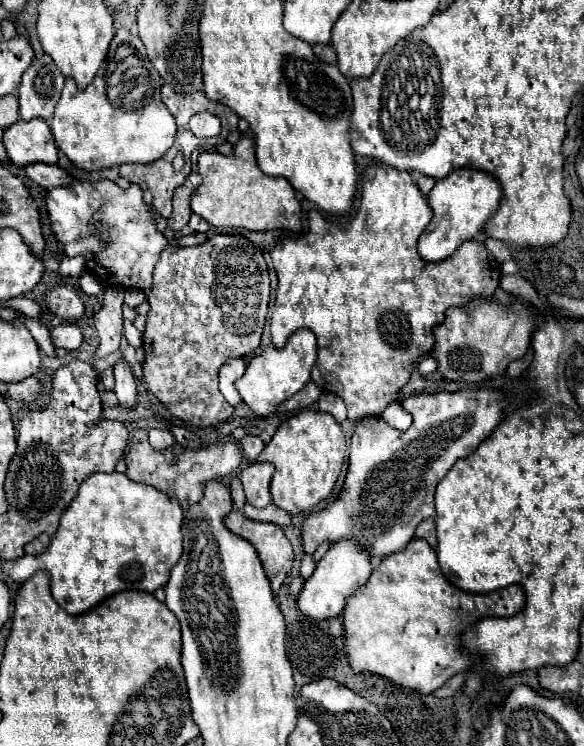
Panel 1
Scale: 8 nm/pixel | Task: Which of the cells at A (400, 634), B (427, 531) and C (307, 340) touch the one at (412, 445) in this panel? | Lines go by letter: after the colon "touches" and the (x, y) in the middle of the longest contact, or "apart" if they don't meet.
A: touches (398, 550)
B: touches (419, 523)
C: apart

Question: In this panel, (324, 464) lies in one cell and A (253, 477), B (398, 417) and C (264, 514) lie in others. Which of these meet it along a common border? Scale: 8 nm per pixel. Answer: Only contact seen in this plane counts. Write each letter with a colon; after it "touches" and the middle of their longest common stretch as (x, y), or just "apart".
A: touches (271, 477)
B: apart
C: touches (282, 509)

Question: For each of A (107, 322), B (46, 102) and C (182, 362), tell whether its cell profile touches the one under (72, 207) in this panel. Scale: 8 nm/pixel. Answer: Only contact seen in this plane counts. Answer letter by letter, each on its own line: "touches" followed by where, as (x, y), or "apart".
A: touches (116, 286)
B: apart
C: touches (154, 268)

